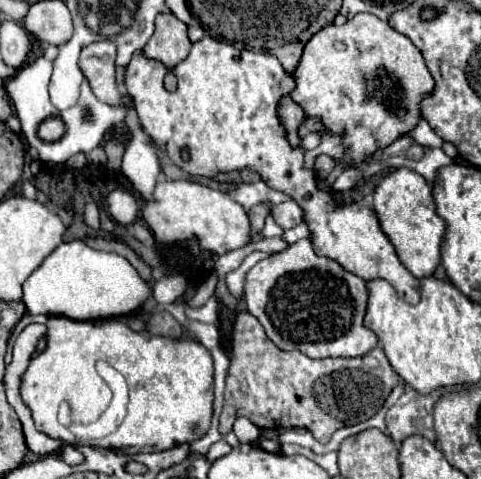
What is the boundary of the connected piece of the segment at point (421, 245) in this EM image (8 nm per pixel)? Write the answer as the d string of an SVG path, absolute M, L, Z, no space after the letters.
M399 167L399 169L391 171L389 175L385 175L381 179L381 183L377 185L375 195L373 195L373 211L377 213L381 229L393 243L401 263L415 277L433 275L433 271L441 263L439 245L441 245L441 239L445 233L445 223L435 213L431 185L427 185L427 181L413 169Z

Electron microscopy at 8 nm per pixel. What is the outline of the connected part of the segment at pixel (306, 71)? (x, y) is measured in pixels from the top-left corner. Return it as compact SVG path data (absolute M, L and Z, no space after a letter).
M359 13L341 27L329 25L315 33L293 75L297 81L293 101L303 107L305 115L321 117L327 131L347 133L343 145L355 165L361 165L365 155L407 135L421 119L419 101L435 85L421 51L371 13Z

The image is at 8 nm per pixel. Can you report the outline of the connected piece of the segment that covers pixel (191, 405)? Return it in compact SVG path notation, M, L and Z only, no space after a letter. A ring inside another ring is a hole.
M49 317L47 321L47 347L41 351L27 367L21 383L21 397L27 403L27 407L33 413L35 427L49 437L65 439L71 445L95 445L113 449L125 455L135 453L153 453L153 451L165 451L181 443L191 443L205 435L211 423L213 413L213 359L211 353L197 343L195 339L169 339L169 337L157 337L147 331L135 333L129 329L125 320L112 317L103 321L73 321L69 317ZM111 369L117 371L121 377L127 379L129 385L129 407L127 417L117 427L115 433L103 437L103 439L79 439L75 435L61 435L59 427L59 405L61 401L69 401L71 405L71 419L75 423L91 423L95 421L105 407L111 401L111 389L103 381L105 377L111 377Z

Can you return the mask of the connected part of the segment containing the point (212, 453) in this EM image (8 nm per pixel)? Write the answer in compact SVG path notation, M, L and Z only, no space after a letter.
M217 441L215 445L211 445L211 449L209 449L209 453L205 457L207 457L207 461L215 461L215 459L227 455L229 451L231 451L231 447L225 441Z

